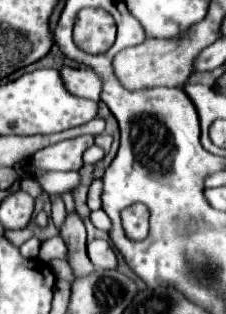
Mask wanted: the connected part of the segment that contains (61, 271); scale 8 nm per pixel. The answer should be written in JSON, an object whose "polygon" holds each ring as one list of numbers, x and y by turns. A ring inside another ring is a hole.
{"polygon":[[51,260,51,262,49,262,49,266,53,268,53,272,55,272,55,276,57,276,59,280,69,280,69,282,73,282,73,280,75,280,73,270,69,268,69,264,67,264,65,260]]}

